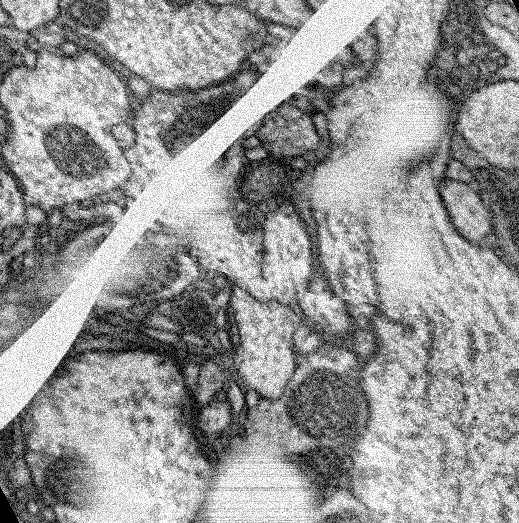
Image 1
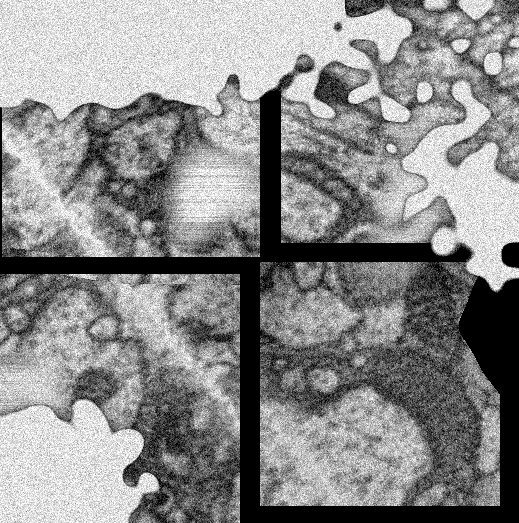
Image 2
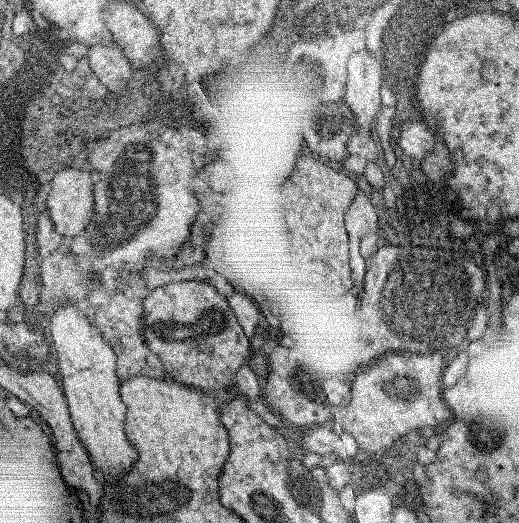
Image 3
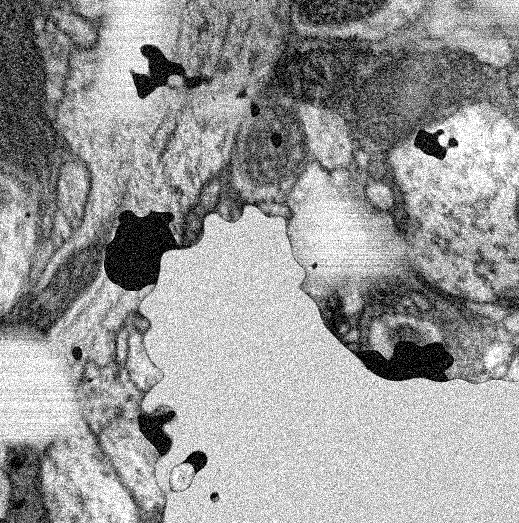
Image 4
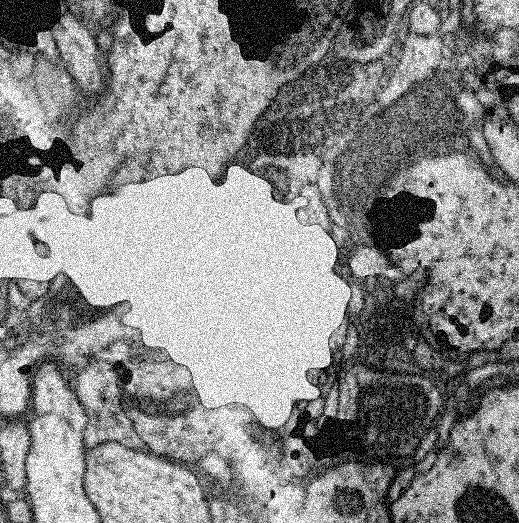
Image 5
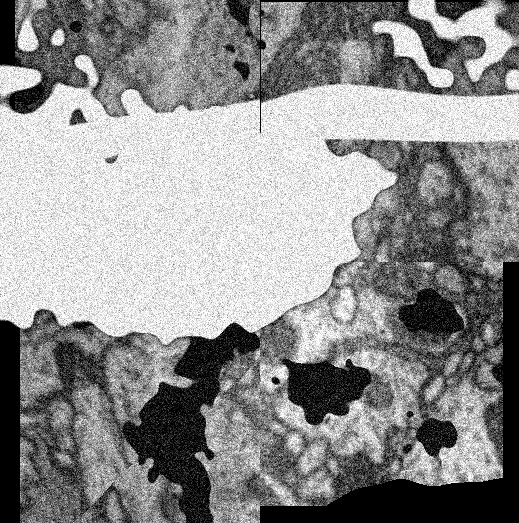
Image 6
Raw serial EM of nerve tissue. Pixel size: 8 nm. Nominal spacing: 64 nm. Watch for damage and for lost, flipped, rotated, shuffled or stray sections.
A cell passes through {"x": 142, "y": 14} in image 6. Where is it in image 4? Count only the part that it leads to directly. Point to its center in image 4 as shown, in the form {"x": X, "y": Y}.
{"x": 83, "y": 33}

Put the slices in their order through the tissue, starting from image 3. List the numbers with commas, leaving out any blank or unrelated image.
3, 5, 6, 2, 4, 1

